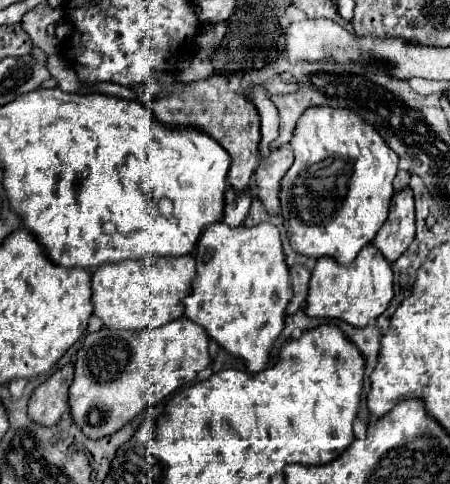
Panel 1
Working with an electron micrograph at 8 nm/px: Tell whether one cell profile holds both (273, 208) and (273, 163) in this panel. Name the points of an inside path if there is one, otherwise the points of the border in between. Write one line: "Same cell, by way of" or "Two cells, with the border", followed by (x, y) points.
Same cell, by way of (274, 186)

